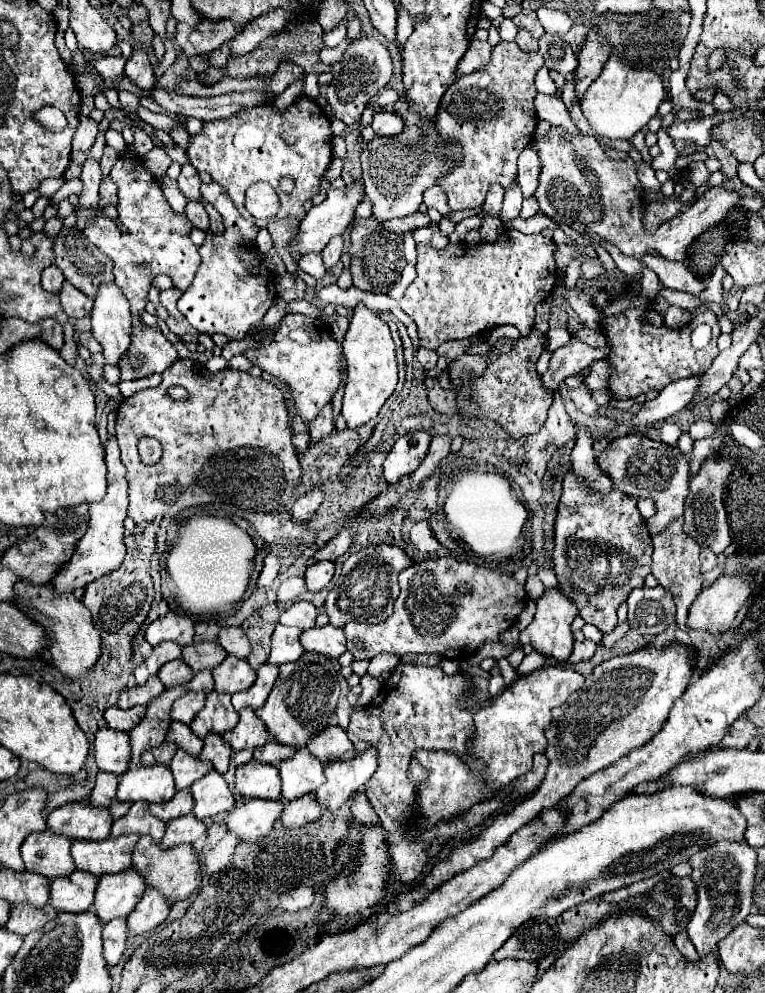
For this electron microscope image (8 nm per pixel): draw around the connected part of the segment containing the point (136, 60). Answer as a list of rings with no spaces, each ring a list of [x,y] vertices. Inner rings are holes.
[[[135,50],[131,54],[131,58],[127,60],[125,76],[145,92],[151,92],[155,88],[155,76],[153,76],[151,62],[149,62],[147,54],[141,52],[141,50]]]

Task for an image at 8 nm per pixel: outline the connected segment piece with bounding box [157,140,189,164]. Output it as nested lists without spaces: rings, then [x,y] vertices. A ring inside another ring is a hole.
[[[157,140],[157,146],[159,146],[159,148],[163,148],[163,150],[165,150],[165,152],[171,156],[171,160],[173,160],[173,162],[179,162],[179,164],[187,164],[187,162],[189,162],[189,158],[187,158],[185,150],[181,150],[179,146],[167,148],[167,146],[163,146],[159,140]]]

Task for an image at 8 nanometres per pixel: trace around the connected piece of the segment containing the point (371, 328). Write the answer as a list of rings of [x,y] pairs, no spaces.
[[[357,304],[353,310],[349,330],[343,338],[343,354],[347,358],[347,380],[341,414],[349,428],[359,428],[361,424],[379,414],[379,410],[383,408],[383,404],[397,386],[395,344],[389,326],[365,304]]]

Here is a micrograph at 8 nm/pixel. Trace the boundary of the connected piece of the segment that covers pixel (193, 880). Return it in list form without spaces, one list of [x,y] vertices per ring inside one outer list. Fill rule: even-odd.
[[[141,836],[135,850],[133,850],[133,864],[131,866],[135,872],[139,872],[145,878],[147,888],[159,890],[165,896],[165,900],[169,900],[171,904],[185,900],[201,884],[197,854],[195,854],[193,846],[189,846],[189,844],[181,844],[179,848],[163,850],[159,844],[151,842],[151,836]]]

